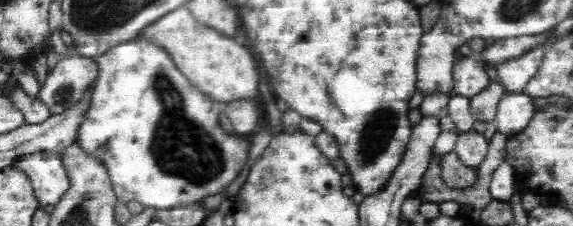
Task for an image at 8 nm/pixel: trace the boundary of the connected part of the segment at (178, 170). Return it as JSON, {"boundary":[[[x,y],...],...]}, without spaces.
{"boundary":[[[140,36],[112,47],[94,60],[98,77],[91,91],[91,105],[79,125],[75,143],[107,168],[117,201],[124,204],[138,201],[144,207],[157,210],[172,209],[224,192],[238,177],[248,161],[250,135],[248,142],[244,142],[222,129],[218,115],[224,105],[212,101],[192,85],[160,45]]]}

